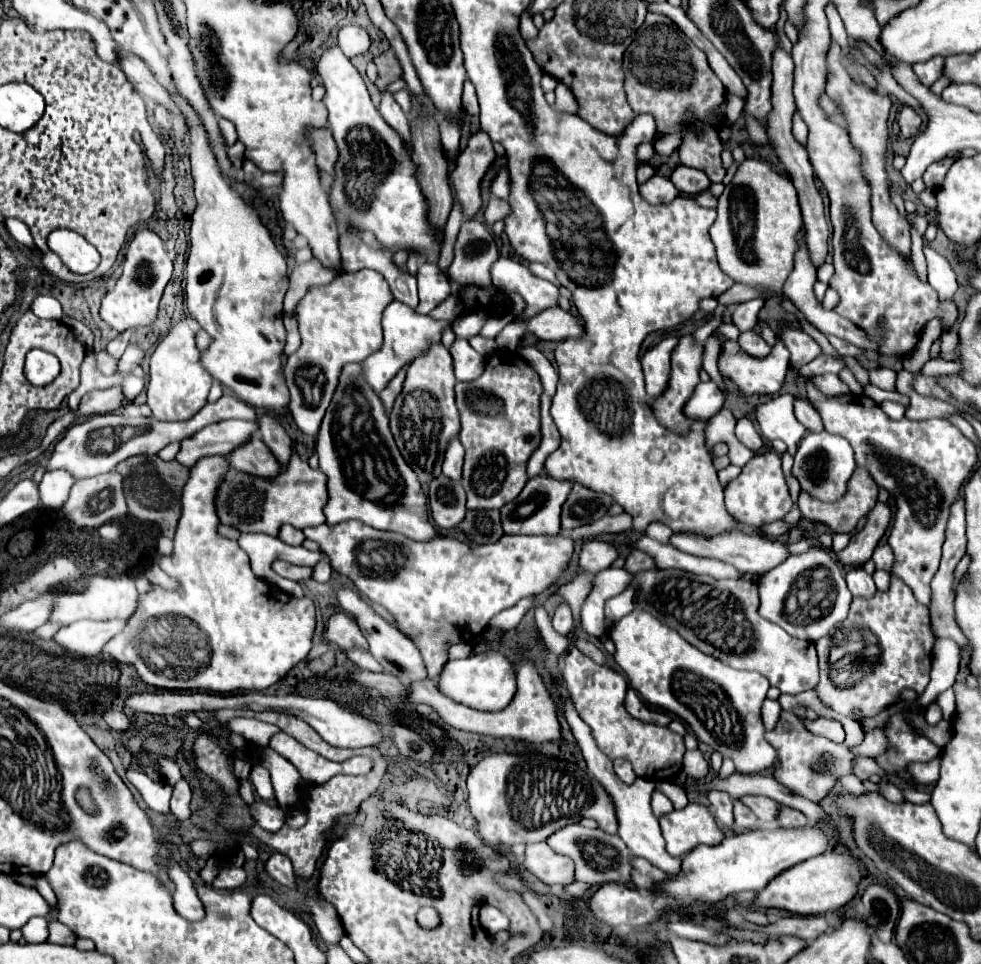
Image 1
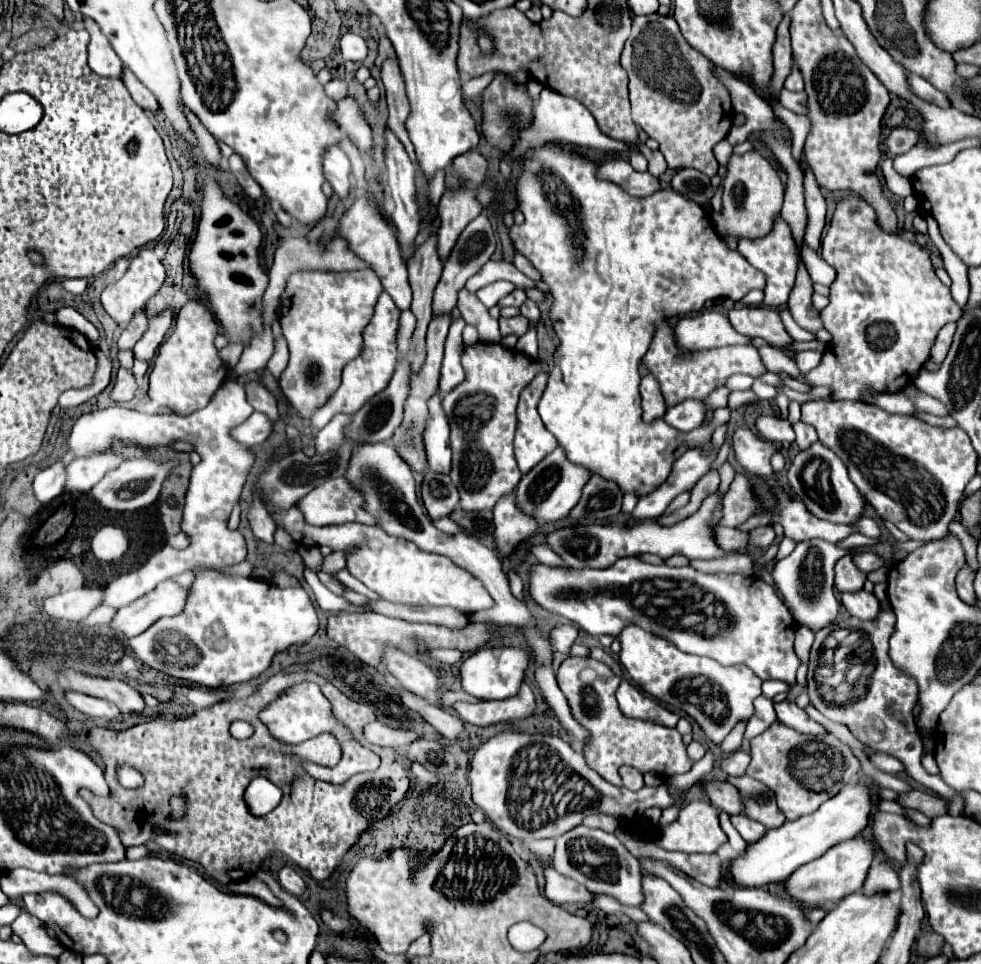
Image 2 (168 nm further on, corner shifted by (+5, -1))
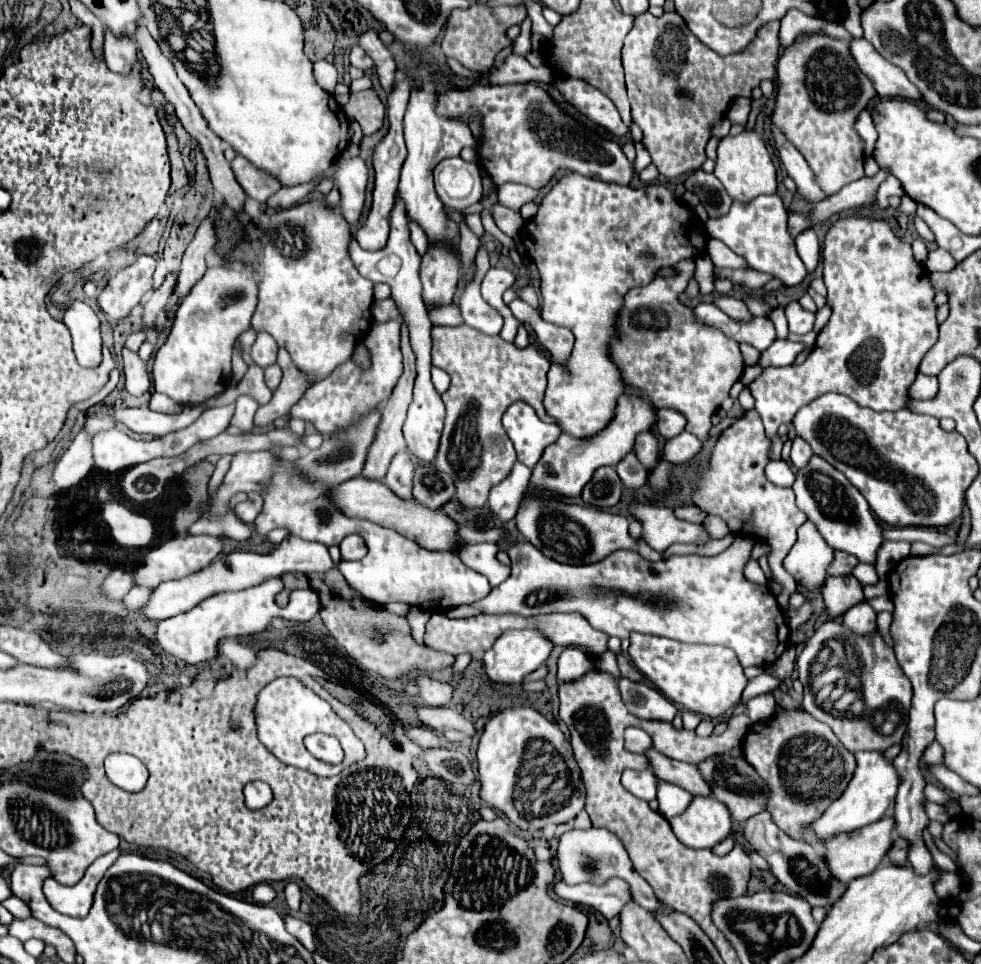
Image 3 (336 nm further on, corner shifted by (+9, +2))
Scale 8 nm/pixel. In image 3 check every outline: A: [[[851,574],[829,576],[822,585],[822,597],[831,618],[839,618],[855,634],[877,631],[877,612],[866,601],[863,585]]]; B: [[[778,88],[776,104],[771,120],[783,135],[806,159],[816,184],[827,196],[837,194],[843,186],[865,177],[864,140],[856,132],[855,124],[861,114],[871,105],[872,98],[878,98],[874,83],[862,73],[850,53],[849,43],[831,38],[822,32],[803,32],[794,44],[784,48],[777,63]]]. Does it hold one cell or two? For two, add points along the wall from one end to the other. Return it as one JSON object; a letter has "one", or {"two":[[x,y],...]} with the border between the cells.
{"A":{"two":[[865,599],[848,607],[839,618]]},"B":"one"}

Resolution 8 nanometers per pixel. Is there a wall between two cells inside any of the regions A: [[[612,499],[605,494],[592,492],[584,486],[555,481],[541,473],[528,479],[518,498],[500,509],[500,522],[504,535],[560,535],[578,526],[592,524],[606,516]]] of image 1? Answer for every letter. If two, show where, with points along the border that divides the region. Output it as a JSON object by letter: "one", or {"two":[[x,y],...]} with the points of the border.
{"A":{"two":[[573,484],[560,509],[559,528],[561,530]]}}

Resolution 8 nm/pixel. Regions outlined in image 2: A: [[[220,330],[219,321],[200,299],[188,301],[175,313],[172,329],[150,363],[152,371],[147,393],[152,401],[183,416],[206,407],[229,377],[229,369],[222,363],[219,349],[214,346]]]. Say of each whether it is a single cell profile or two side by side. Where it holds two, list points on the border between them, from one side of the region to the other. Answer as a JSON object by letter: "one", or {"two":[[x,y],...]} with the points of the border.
{"A":"one"}

